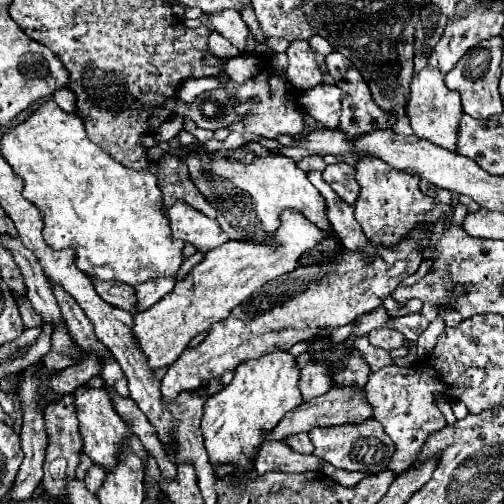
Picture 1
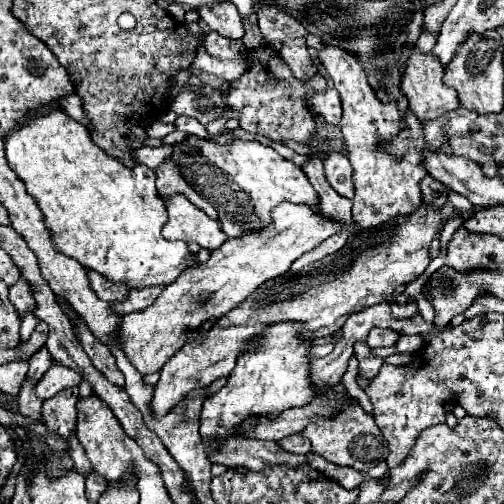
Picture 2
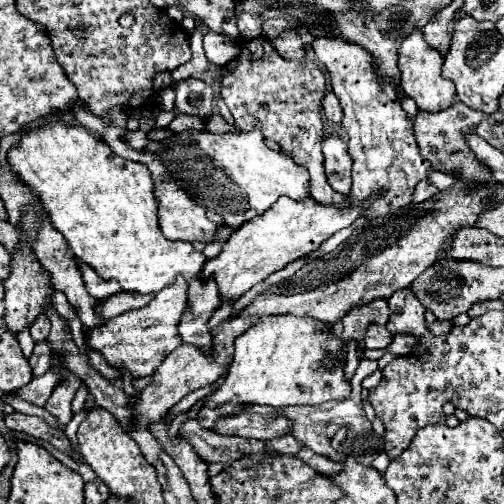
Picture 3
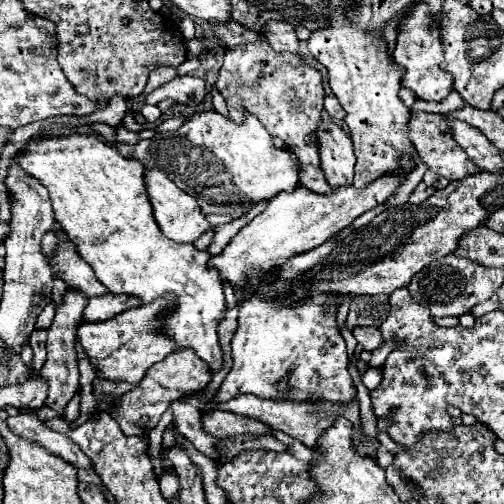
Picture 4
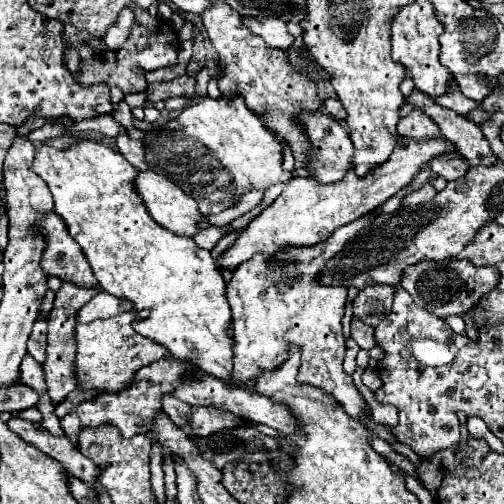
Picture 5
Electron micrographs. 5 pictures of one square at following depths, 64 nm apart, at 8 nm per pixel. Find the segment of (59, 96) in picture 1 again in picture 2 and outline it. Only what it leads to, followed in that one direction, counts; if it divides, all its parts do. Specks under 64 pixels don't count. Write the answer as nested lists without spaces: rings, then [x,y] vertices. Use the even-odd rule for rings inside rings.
[[[76,94],[68,96],[68,100],[64,100],[64,104],[60,104],[60,106],[64,108],[64,112],[66,112],[70,118],[78,120],[78,122],[84,124],[84,126],[90,124],[90,120],[88,120],[88,116],[86,116],[86,112],[84,112],[84,108],[82,108],[82,102],[80,102],[80,98],[78,98]]]

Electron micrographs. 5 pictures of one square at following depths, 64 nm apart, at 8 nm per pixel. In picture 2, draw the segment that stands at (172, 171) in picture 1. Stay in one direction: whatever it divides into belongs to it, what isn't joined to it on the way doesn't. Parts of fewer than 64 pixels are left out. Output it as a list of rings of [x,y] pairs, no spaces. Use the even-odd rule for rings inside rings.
[[[164,162],[158,170],[156,170],[156,188],[162,196],[172,196],[172,194],[184,194],[194,206],[198,206],[200,210],[204,210],[210,218],[216,218],[216,210],[212,210],[212,206],[208,202],[202,202],[202,196],[198,196],[180,176],[180,170],[176,164],[172,162]]]

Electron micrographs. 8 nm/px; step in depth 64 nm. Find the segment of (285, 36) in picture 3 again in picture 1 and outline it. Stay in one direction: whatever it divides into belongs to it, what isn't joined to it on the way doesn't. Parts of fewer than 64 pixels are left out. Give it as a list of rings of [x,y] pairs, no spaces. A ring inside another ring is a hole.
[[[296,40],[286,50],[288,56],[288,80],[296,84],[298,90],[308,90],[320,84],[322,72],[314,60],[314,52],[304,42]]]

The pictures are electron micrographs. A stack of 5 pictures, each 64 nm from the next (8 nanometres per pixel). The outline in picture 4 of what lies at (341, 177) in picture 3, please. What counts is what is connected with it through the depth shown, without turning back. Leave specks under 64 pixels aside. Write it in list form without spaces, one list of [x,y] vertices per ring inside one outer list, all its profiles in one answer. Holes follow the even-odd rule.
[[[320,120],[316,128],[320,168],[326,182],[334,188],[352,182],[354,176],[354,148],[350,136],[332,120]]]

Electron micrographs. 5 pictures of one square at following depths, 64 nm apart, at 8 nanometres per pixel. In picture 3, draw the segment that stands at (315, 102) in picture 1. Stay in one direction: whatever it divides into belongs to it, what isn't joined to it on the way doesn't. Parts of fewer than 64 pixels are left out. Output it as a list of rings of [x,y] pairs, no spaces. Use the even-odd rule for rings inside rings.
[[[332,91],[324,96],[324,114],[330,122],[342,121],[342,107],[336,98],[336,94]]]

